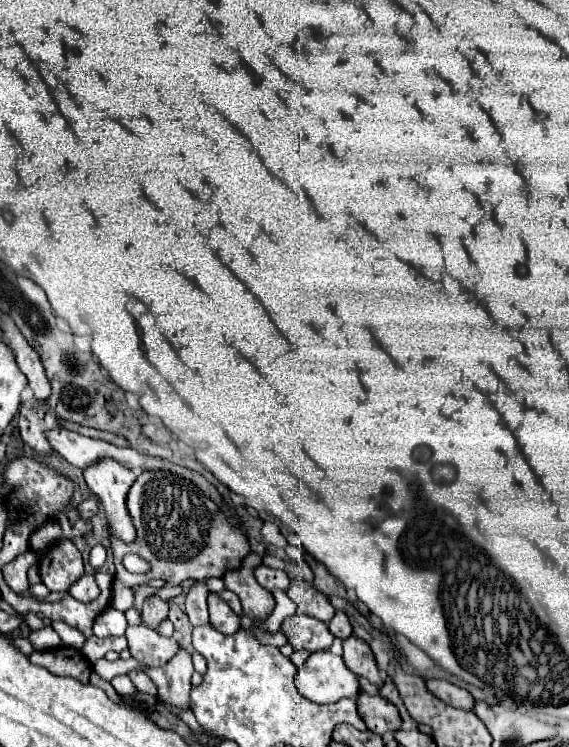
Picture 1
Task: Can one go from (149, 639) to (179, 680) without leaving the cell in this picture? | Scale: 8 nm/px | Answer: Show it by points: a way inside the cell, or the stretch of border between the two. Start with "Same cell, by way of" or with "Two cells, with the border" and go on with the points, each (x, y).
Two cells, with the border (148, 668), (162, 667), (164, 664), (167, 664), (176, 655), (177, 649), (181, 647)

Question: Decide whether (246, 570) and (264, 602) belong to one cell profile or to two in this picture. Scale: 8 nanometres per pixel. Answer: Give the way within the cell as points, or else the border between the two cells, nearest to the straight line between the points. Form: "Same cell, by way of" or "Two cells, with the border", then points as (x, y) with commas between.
Same cell, by way of (253, 589)

